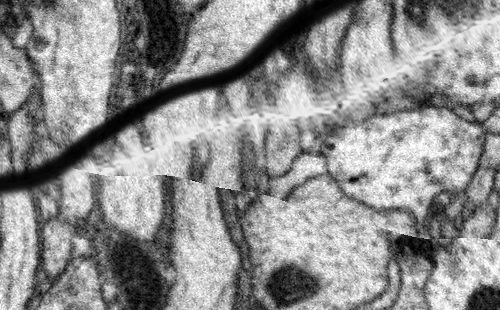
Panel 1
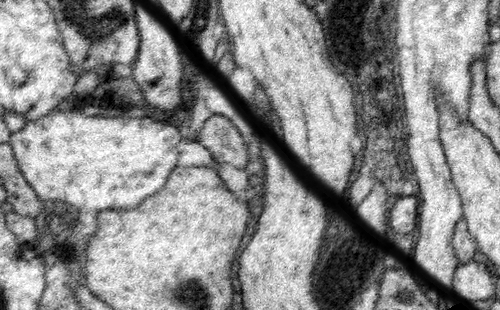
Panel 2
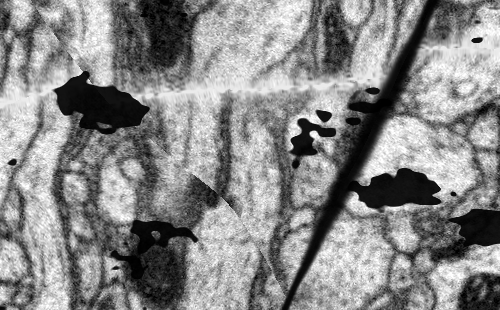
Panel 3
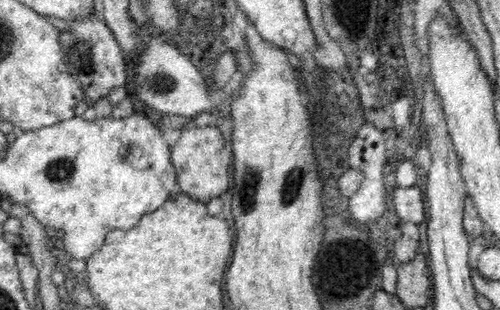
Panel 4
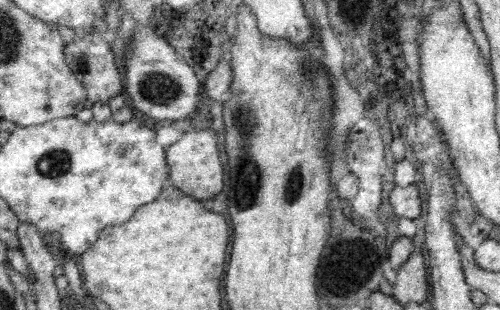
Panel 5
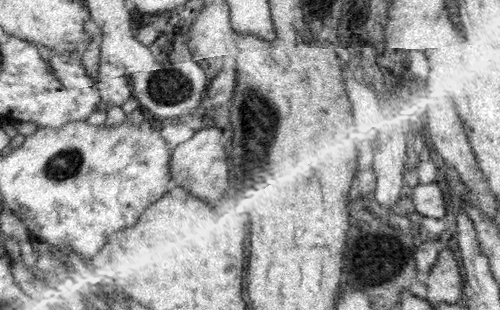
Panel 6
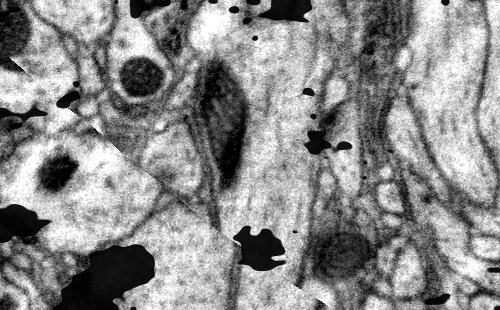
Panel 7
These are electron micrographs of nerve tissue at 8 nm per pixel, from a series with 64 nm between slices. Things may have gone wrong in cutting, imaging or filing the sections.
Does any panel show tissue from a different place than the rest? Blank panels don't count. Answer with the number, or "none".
none

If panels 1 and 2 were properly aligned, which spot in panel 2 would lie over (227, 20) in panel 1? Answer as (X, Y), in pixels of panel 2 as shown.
(285, 20)

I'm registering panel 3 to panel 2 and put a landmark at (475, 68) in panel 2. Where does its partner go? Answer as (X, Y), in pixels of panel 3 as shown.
(18, 56)

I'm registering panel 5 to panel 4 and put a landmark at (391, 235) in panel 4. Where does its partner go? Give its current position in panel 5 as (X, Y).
(391, 232)

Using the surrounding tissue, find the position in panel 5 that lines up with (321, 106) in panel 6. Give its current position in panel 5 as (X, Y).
(304, 107)

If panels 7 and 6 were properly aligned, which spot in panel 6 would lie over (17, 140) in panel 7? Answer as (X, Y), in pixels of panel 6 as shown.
(26, 137)

